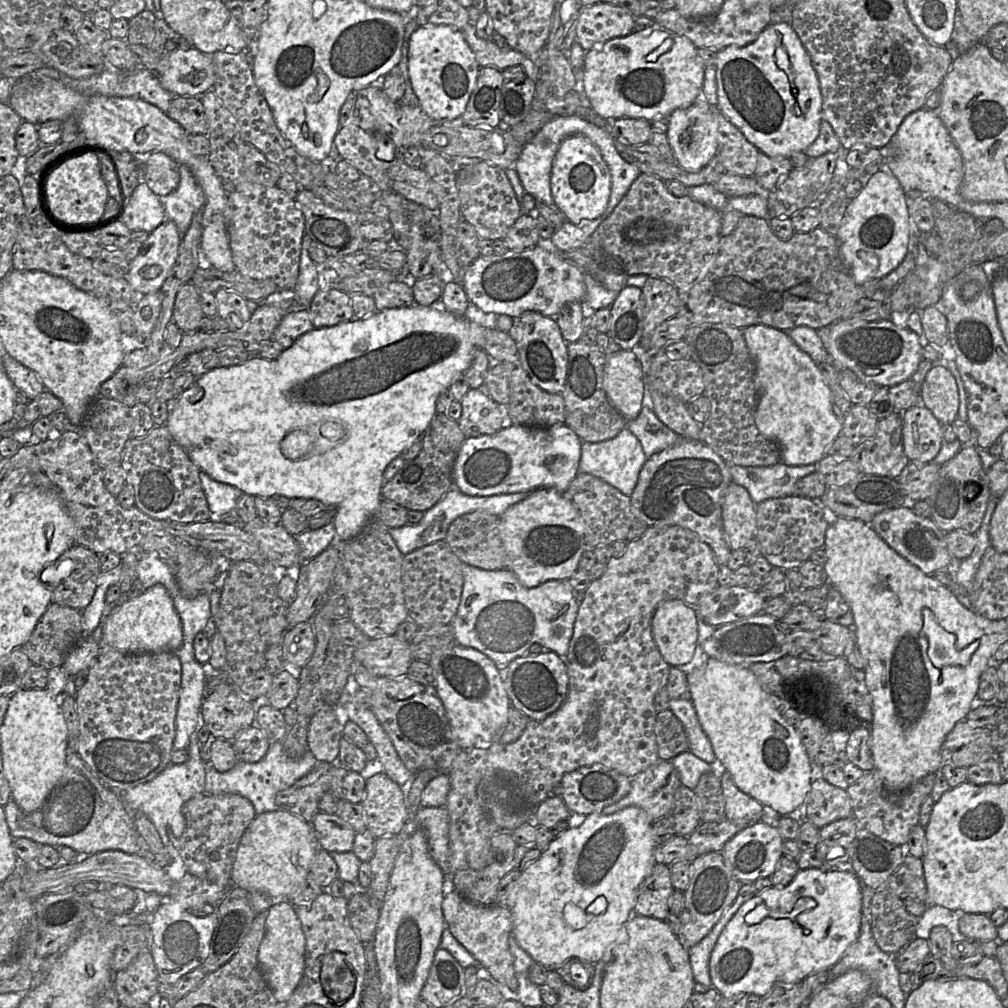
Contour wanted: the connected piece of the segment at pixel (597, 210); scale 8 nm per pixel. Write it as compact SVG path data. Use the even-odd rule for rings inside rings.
M572 135L562 141L551 172L553 203L574 225L591 222L605 211L610 196L610 174L598 149L584 136Z

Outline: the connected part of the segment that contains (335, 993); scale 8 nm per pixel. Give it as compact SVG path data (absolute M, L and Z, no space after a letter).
M332 952L323 958L320 981L332 1003L340 1005L346 1002L354 992L355 980L343 954Z

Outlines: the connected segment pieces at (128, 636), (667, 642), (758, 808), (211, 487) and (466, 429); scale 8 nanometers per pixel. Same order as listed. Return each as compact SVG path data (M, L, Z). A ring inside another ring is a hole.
M162 584L145 589L143 593L115 607L103 625L102 644L124 653L175 653L182 645L183 630L173 600Z
M679 599L658 605L651 621L653 639L670 666L689 663L698 642L696 612Z
M722 764L719 767L718 777L721 780L725 800L726 818L738 825L746 826L761 821L764 806L740 790Z
M200 471L199 476L211 516L234 513L243 492L234 486L213 480L203 471Z
M470 389L462 398L461 417L458 425L466 438L475 438L482 435L493 435L507 423L507 405L496 403L490 396L485 395L480 389Z

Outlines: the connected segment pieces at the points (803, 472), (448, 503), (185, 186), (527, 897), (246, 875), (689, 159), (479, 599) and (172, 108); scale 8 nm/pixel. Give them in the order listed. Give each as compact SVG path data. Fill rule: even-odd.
M783 462L768 467L729 465L732 481L744 487L755 504L795 495L795 484L817 472L817 464L789 466Z
M452 486L433 507L424 512L422 519L417 524L405 524L397 528L389 528L388 533L396 543L401 554L406 555L418 548L432 544L438 540L443 540L450 524L463 514L484 511L499 517L509 507L524 500L531 493L532 491L491 496L468 496L455 486Z
M179 165L179 173L180 182L176 190L160 199L166 218L176 224L183 236L193 216L203 210L206 198L203 189L186 165Z
M635 806L609 815L592 813L580 826L554 838L540 857L521 872L511 909L513 934L534 962L556 971L569 959L578 958L592 963L602 959L607 947L617 939L623 924L633 915L640 885L656 864L657 845L653 839L652 824L646 812ZM568 903L586 913L587 924L583 928L573 929L566 923L563 910Z
M281 808L256 815L238 845L231 872L232 886L261 892L275 900L289 900L301 890L319 849L312 824L299 816Z
M702 98L689 108L674 110L669 115L666 135L678 166L687 172L701 170L717 153L717 130L712 106Z
M463 563L463 589L455 616L451 621L456 643L462 647L474 648L489 657L500 672L506 670L516 658L529 654L529 648L538 643L555 652L565 660L574 624L579 610L575 591L569 580L550 580L540 586L527 588L510 570L488 571Z
M174 96L166 112L188 134L207 135L208 124L201 96Z

